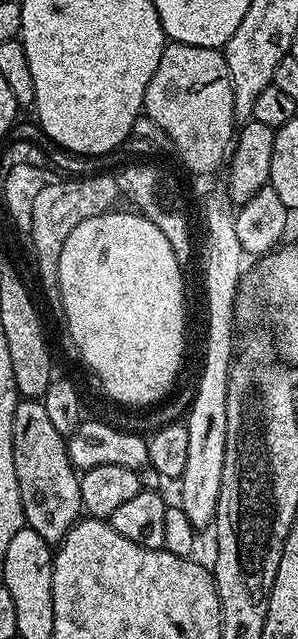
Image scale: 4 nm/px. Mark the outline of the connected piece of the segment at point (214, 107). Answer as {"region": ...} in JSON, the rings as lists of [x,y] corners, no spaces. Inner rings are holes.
{"region":[[[168,43],[161,54],[161,62],[153,74],[153,78],[147,87],[147,93],[143,99],[145,115],[152,119],[165,134],[172,140],[174,155],[179,155],[179,160],[191,172],[215,172],[224,167],[229,153],[233,147],[233,141],[237,135],[237,121],[235,118],[235,107],[233,106],[233,82],[230,80],[229,68],[226,65],[224,53],[217,48],[206,48],[205,46],[189,46],[188,44]]]}

